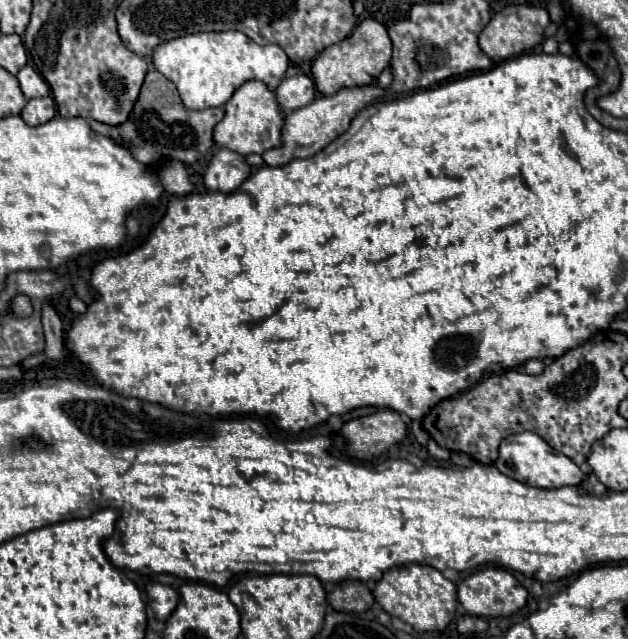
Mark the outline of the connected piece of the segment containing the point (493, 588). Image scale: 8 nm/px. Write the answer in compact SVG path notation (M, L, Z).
M488 567L488 569L476 571L474 575L470 575L468 579L464 579L458 585L458 599L460 599L462 607L470 615L478 615L478 617L512 615L526 605L526 597L528 597L528 591L518 583L518 579L512 573L508 573L506 569L498 569L498 567Z

